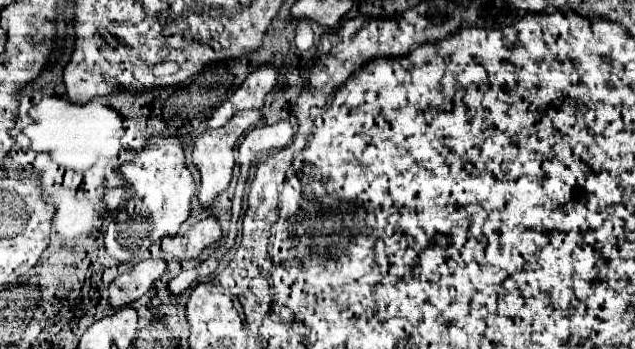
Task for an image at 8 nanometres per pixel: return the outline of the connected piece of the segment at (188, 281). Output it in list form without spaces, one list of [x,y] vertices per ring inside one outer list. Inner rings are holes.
[[[183,272],[169,282],[169,291],[173,295],[182,294],[195,282],[195,278],[190,272]]]

